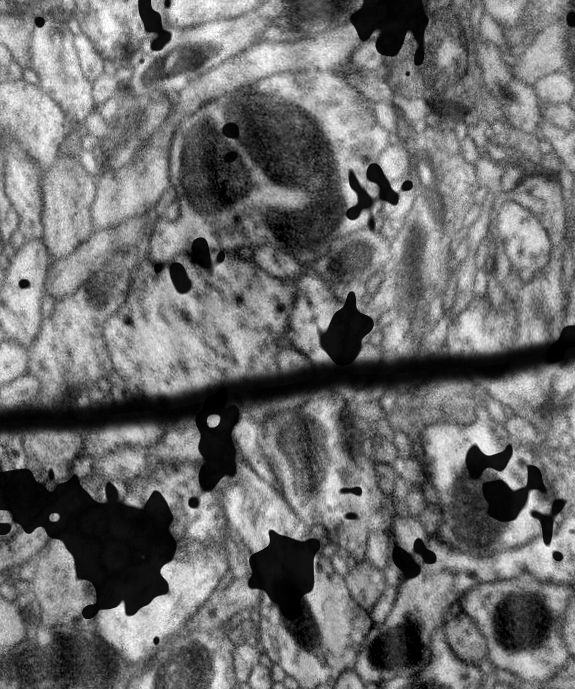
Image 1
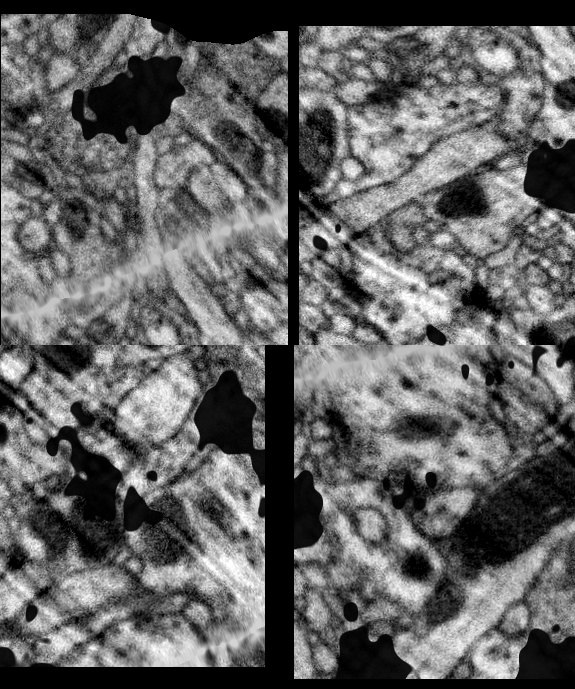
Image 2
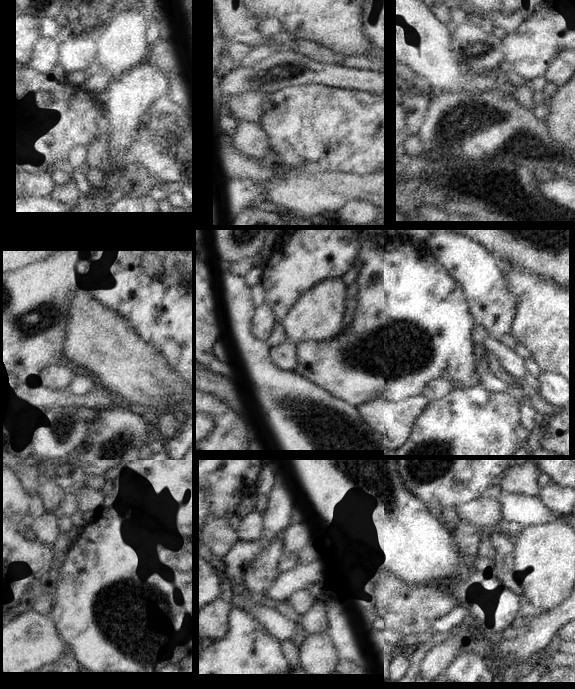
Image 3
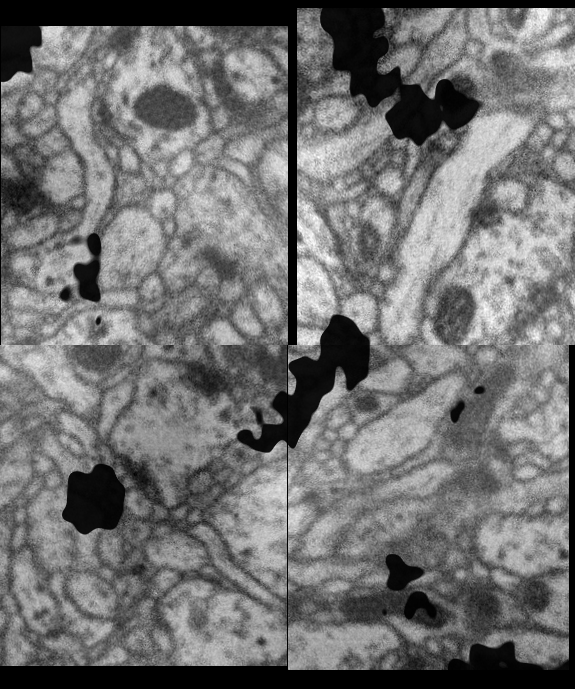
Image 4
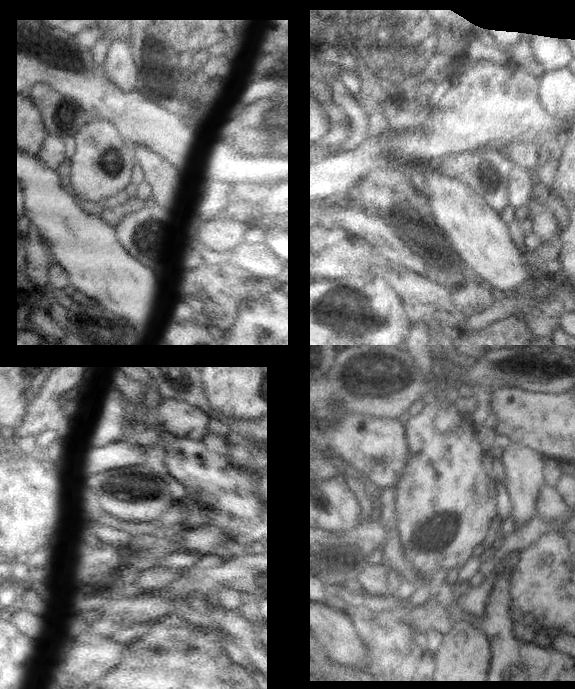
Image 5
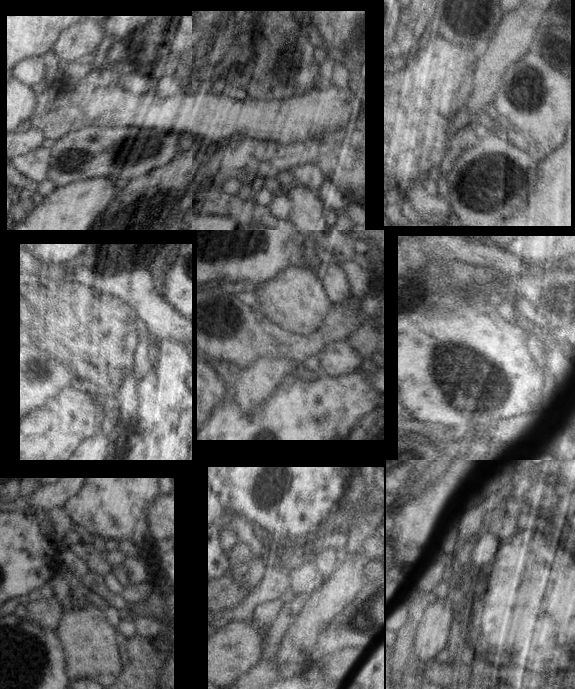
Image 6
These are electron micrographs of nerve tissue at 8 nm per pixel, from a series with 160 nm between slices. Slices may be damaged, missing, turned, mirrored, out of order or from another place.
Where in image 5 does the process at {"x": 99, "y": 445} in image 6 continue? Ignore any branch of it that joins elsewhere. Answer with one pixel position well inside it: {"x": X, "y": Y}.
{"x": 523, "y": 474}

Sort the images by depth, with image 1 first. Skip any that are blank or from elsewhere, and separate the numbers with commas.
1, 2, 3, 4, 5, 6

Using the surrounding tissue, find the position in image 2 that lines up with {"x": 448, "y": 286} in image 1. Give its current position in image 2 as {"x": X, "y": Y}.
{"x": 392, "y": 79}

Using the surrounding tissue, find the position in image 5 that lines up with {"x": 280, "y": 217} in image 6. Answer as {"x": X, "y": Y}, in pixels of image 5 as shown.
{"x": 268, "y": 259}

